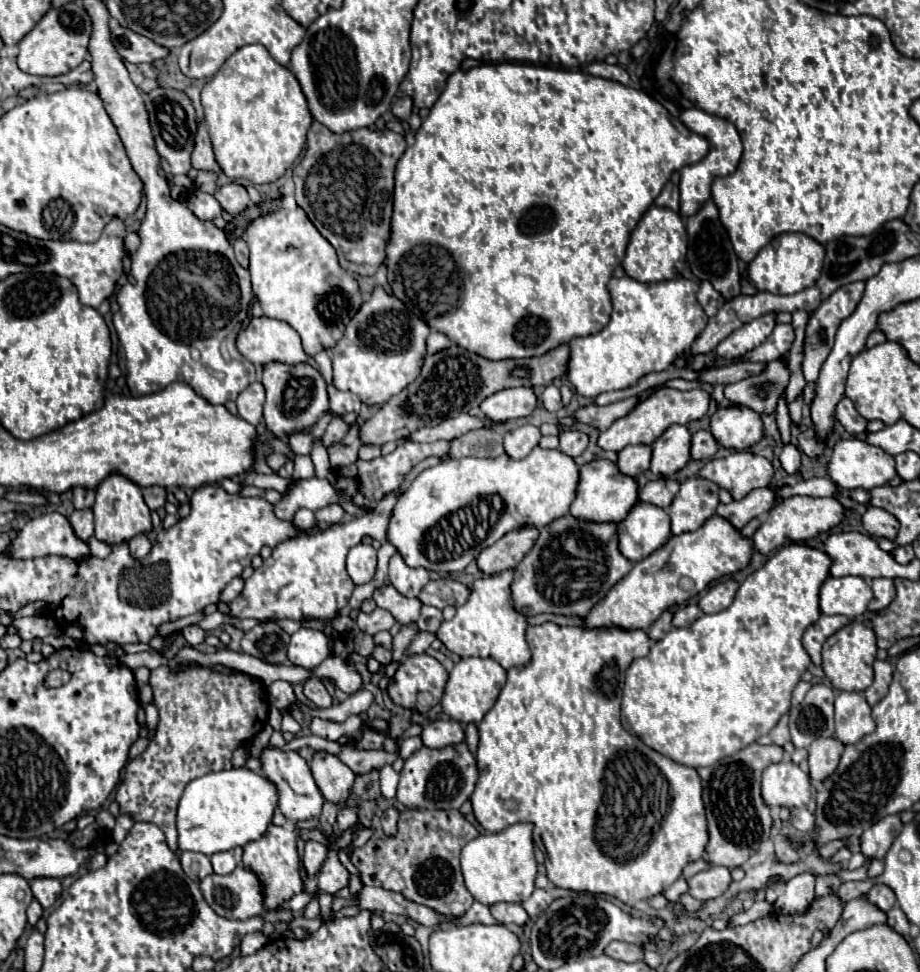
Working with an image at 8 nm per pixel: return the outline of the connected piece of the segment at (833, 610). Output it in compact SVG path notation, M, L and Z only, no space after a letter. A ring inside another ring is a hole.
M827 577L821 587L819 607L825 615L845 615L855 619L865 613L871 599L871 585L863 577Z

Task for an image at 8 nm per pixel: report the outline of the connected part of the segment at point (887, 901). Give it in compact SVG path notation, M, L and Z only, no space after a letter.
M873 885L867 893L867 899L877 905L881 911L889 911L895 905L895 893L887 885Z

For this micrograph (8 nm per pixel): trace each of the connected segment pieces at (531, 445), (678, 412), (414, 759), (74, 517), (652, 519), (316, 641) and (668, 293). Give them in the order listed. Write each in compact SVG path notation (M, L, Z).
M523 425L515 431L509 431L503 435L503 445L505 445L505 453L513 459L523 459L527 457L539 443L541 433L537 427L533 425Z
M659 389L649 399L639 401L631 413L617 419L609 429L599 433L597 445L605 451L621 451L627 445L653 445L653 441L669 427L669 425L687 425L689 421L701 419L709 409L709 393L705 389L677 391L677 389Z
M465 743L445 747L443 751L421 747L403 765L397 799L409 809L459 809L471 797L475 783L477 763Z
M85 509L85 511L73 511L69 517L69 523L75 531L75 535L81 541L87 541L93 535L93 511Z
M637 501L629 515L617 523L619 551L631 563L637 563L671 537L671 521L665 509Z
M299 629L291 635L291 643L287 649L287 657L293 665L303 669L315 669L331 655L329 641L323 631Z
M631 277L611 279L607 285L613 301L609 325L587 337L573 339L567 379L579 395L595 399L601 393L627 389L653 371L667 371L677 357L685 357L693 341L707 325L707 315L697 301L699 283L671 279L661 283L639 283Z

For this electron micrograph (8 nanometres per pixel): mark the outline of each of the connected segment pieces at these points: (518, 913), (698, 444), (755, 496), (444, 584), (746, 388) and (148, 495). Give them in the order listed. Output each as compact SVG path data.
M497 903L491 907L491 915L503 925L509 925L509 923L525 925L529 919L527 911L517 903Z
M697 431L691 441L691 459L711 459L717 453L719 445L709 431Z
M763 487L763 489L751 491L741 501L733 501L729 505L719 505L717 515L731 521L731 525L735 529L743 529L745 523L749 523L751 519L761 517L765 511L769 511L773 507L773 501L775 501L775 493L767 487Z
M435 579L429 581L423 591L419 593L419 601L423 605L433 605L437 609L443 609L447 605L461 607L469 599L469 587L453 581L453 579Z
M787 359L769 361L761 373L749 375L737 383L725 387L725 397L735 403L753 409L759 415L773 415L779 399L789 385L789 365Z
M145 487L143 489L143 499L149 509L159 509L165 505L165 489L161 487Z

